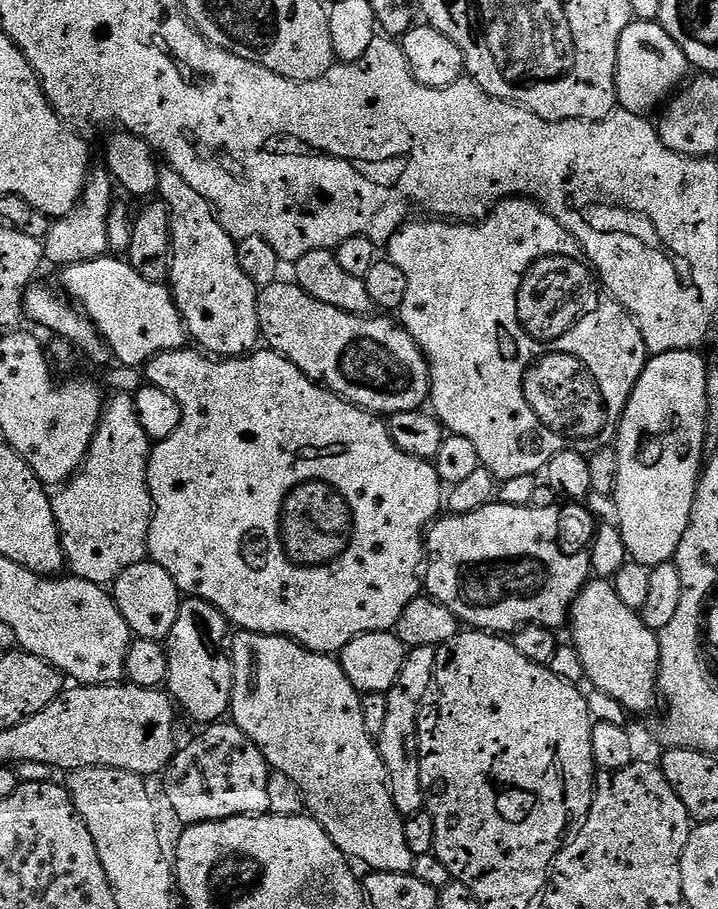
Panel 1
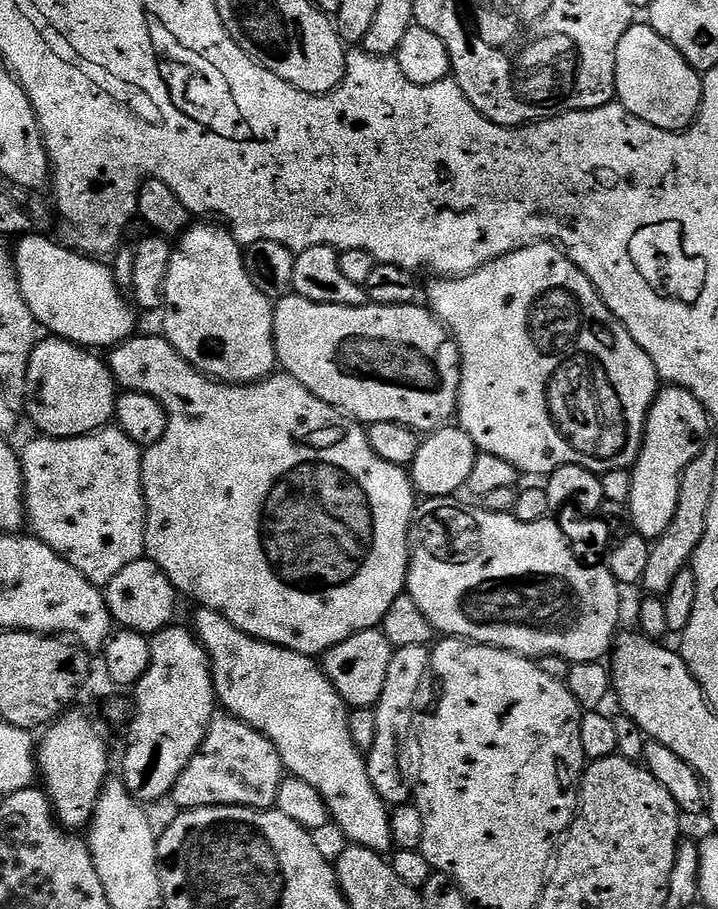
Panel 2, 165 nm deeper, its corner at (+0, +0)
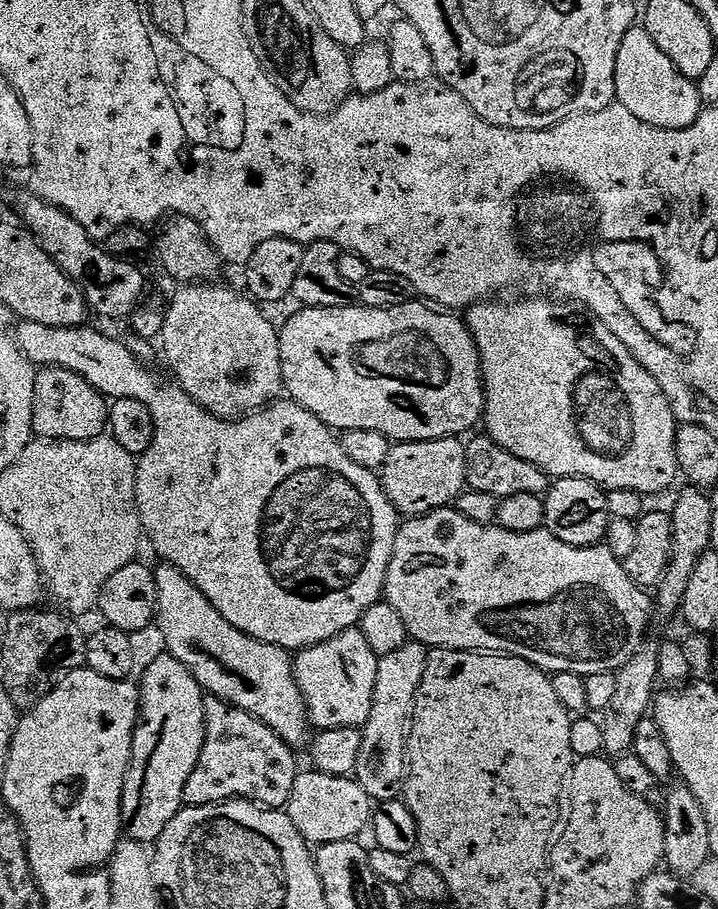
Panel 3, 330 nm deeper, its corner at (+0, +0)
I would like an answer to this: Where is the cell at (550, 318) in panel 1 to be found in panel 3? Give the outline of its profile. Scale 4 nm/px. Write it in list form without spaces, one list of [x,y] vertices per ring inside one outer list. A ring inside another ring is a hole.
[[[532,298],[536,300],[520,300],[517,304],[496,304],[500,302],[477,302],[467,309],[466,323],[468,333],[474,338],[476,348],[480,352],[480,369],[484,375],[484,415],[482,424],[487,435],[491,436],[498,446],[510,450],[510,454],[518,454],[518,458],[526,458],[526,462],[534,462],[549,478],[577,476],[583,480],[592,480],[605,490],[634,490],[639,496],[651,498],[664,492],[680,472],[680,463],[676,457],[676,430],[678,421],[672,412],[670,402],[658,386],[656,379],[642,367],[630,354],[630,350],[606,326],[606,322],[594,315],[586,306],[575,302],[553,302],[548,298]]]

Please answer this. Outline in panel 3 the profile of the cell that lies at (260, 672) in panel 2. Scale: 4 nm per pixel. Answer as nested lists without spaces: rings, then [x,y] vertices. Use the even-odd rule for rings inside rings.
[[[161,563],[159,567],[155,569],[158,602],[154,624],[157,629],[160,627],[160,636],[168,647],[165,648],[167,655],[178,658],[178,662],[182,662],[190,670],[190,674],[194,674],[205,693],[246,710],[254,718],[273,728],[287,744],[299,746],[304,739],[305,743],[310,736],[310,721],[302,690],[298,690],[293,653],[276,644],[263,644],[260,640],[242,634],[242,630],[230,626],[230,622],[226,622],[226,618],[222,618],[222,614],[214,610],[202,590],[198,590],[198,586],[194,586],[194,582],[190,582],[190,578],[186,578],[186,574],[182,574],[182,570],[178,570],[175,564]]]

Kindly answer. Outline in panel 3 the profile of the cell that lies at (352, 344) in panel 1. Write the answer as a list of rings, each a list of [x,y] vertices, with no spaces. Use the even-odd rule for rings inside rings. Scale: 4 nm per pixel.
[[[413,302],[394,306],[393,308],[366,308],[353,306],[350,308],[305,308],[301,307],[288,321],[280,333],[280,361],[287,395],[295,400],[310,414],[318,417],[326,427],[343,434],[350,430],[378,430],[378,434],[386,434],[393,442],[411,442],[413,440],[447,440],[463,437],[463,432],[471,433],[475,424],[481,423],[484,415],[484,375],[480,369],[480,352],[476,348],[474,338],[468,333],[467,323],[460,320],[459,315],[448,310],[441,310],[428,302]]]

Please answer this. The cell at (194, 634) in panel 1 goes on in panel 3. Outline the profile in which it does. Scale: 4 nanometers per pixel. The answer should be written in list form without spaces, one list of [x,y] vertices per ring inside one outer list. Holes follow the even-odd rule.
[[[161,654],[148,664],[144,677],[138,680],[140,690],[140,719],[132,736],[132,761],[128,763],[128,776],[124,780],[124,793],[120,803],[120,823],[125,837],[145,846],[155,845],[162,830],[185,807],[184,791],[204,745],[204,697],[206,695],[190,670],[178,658]]]

